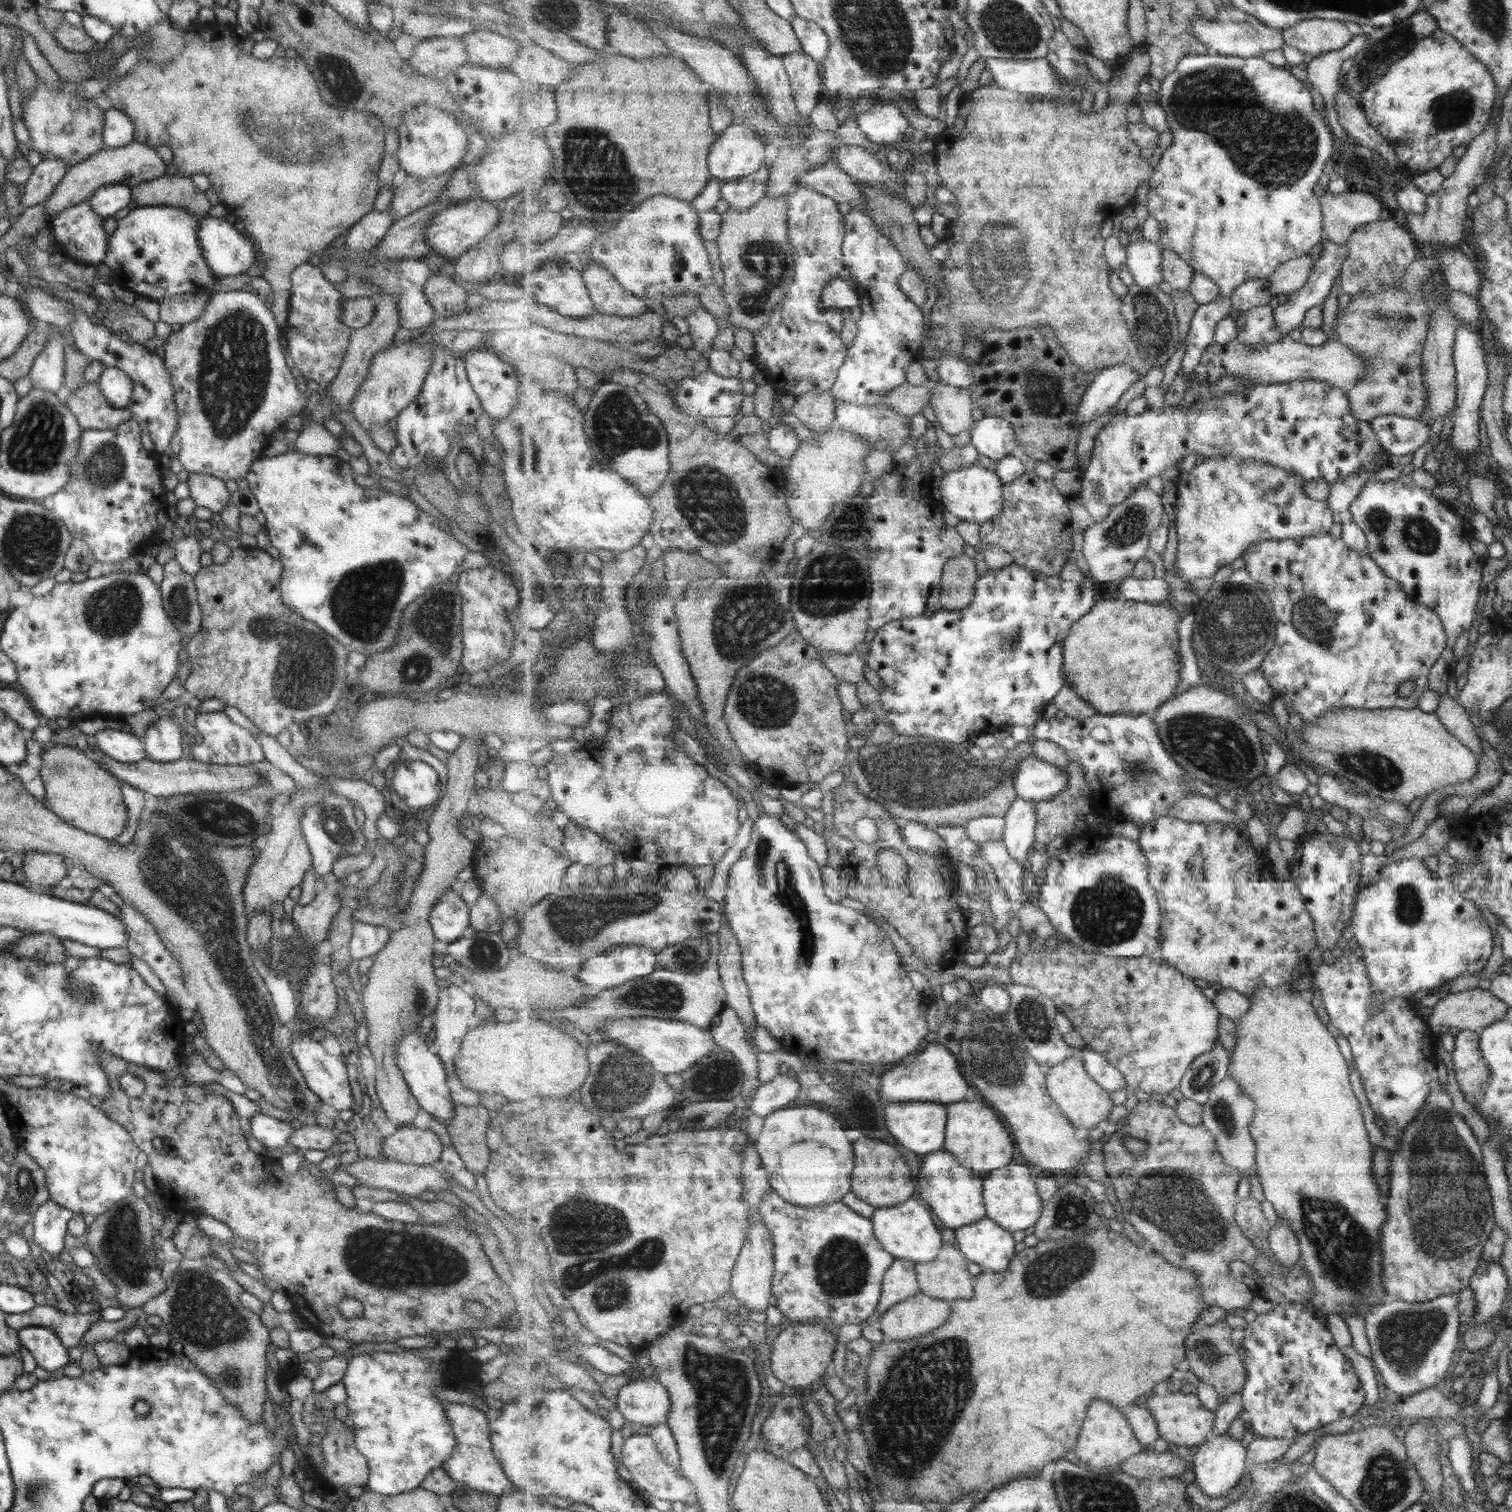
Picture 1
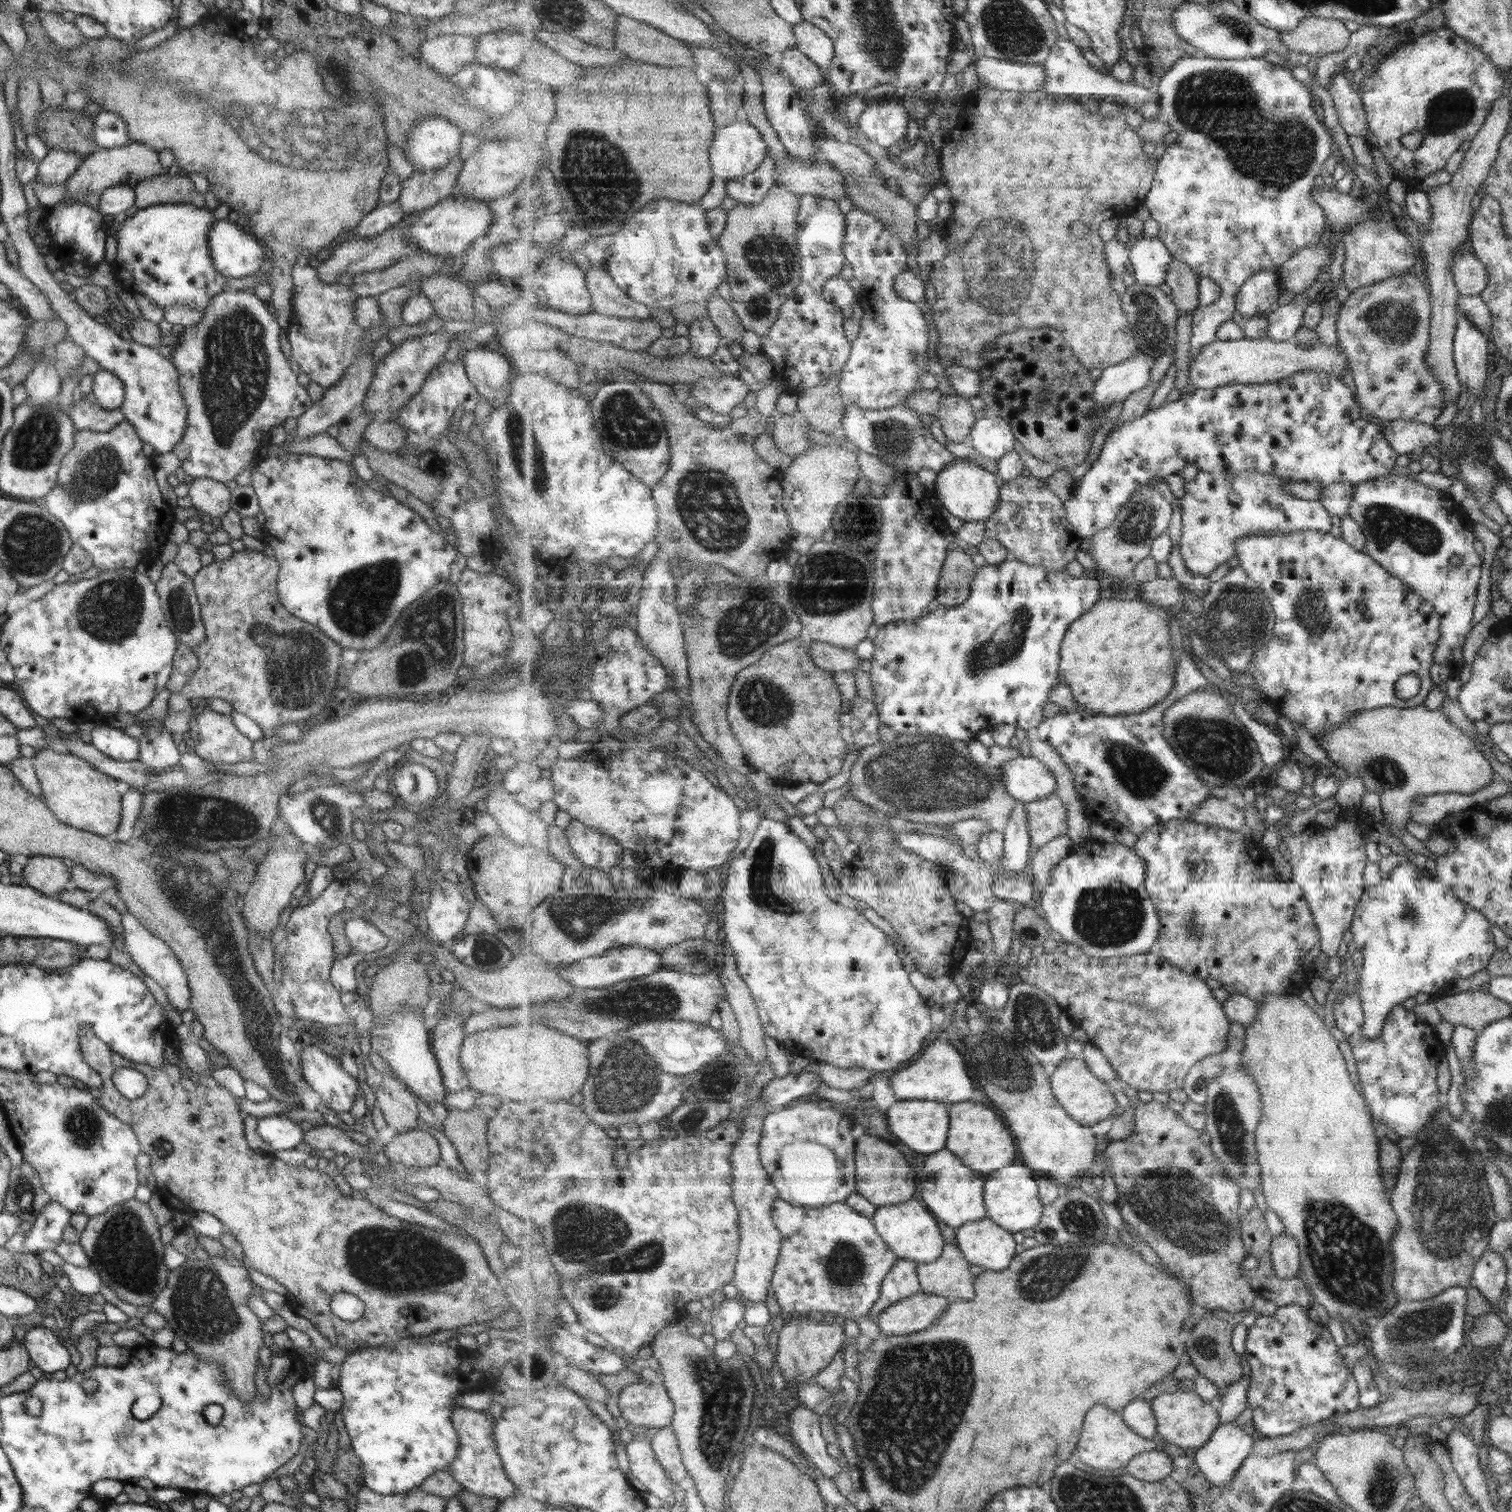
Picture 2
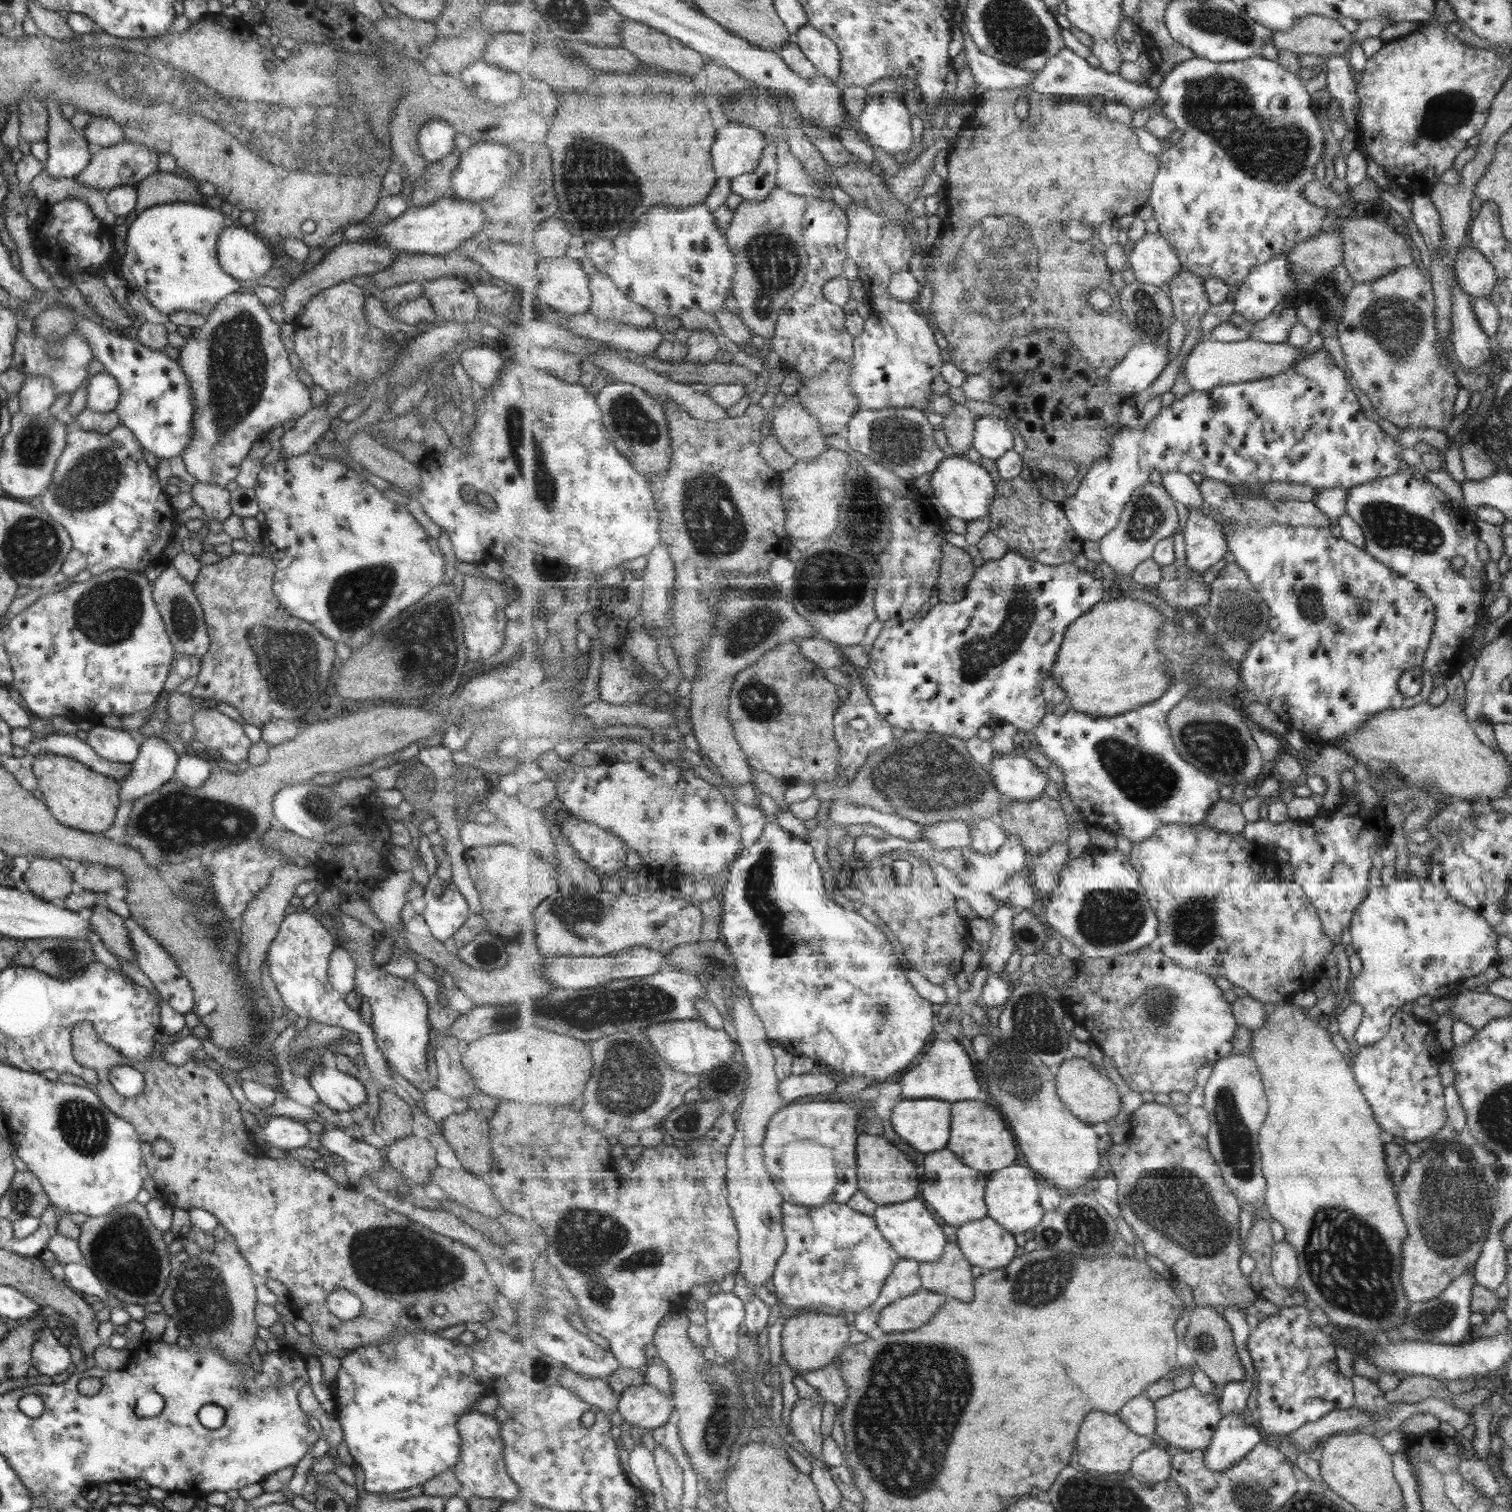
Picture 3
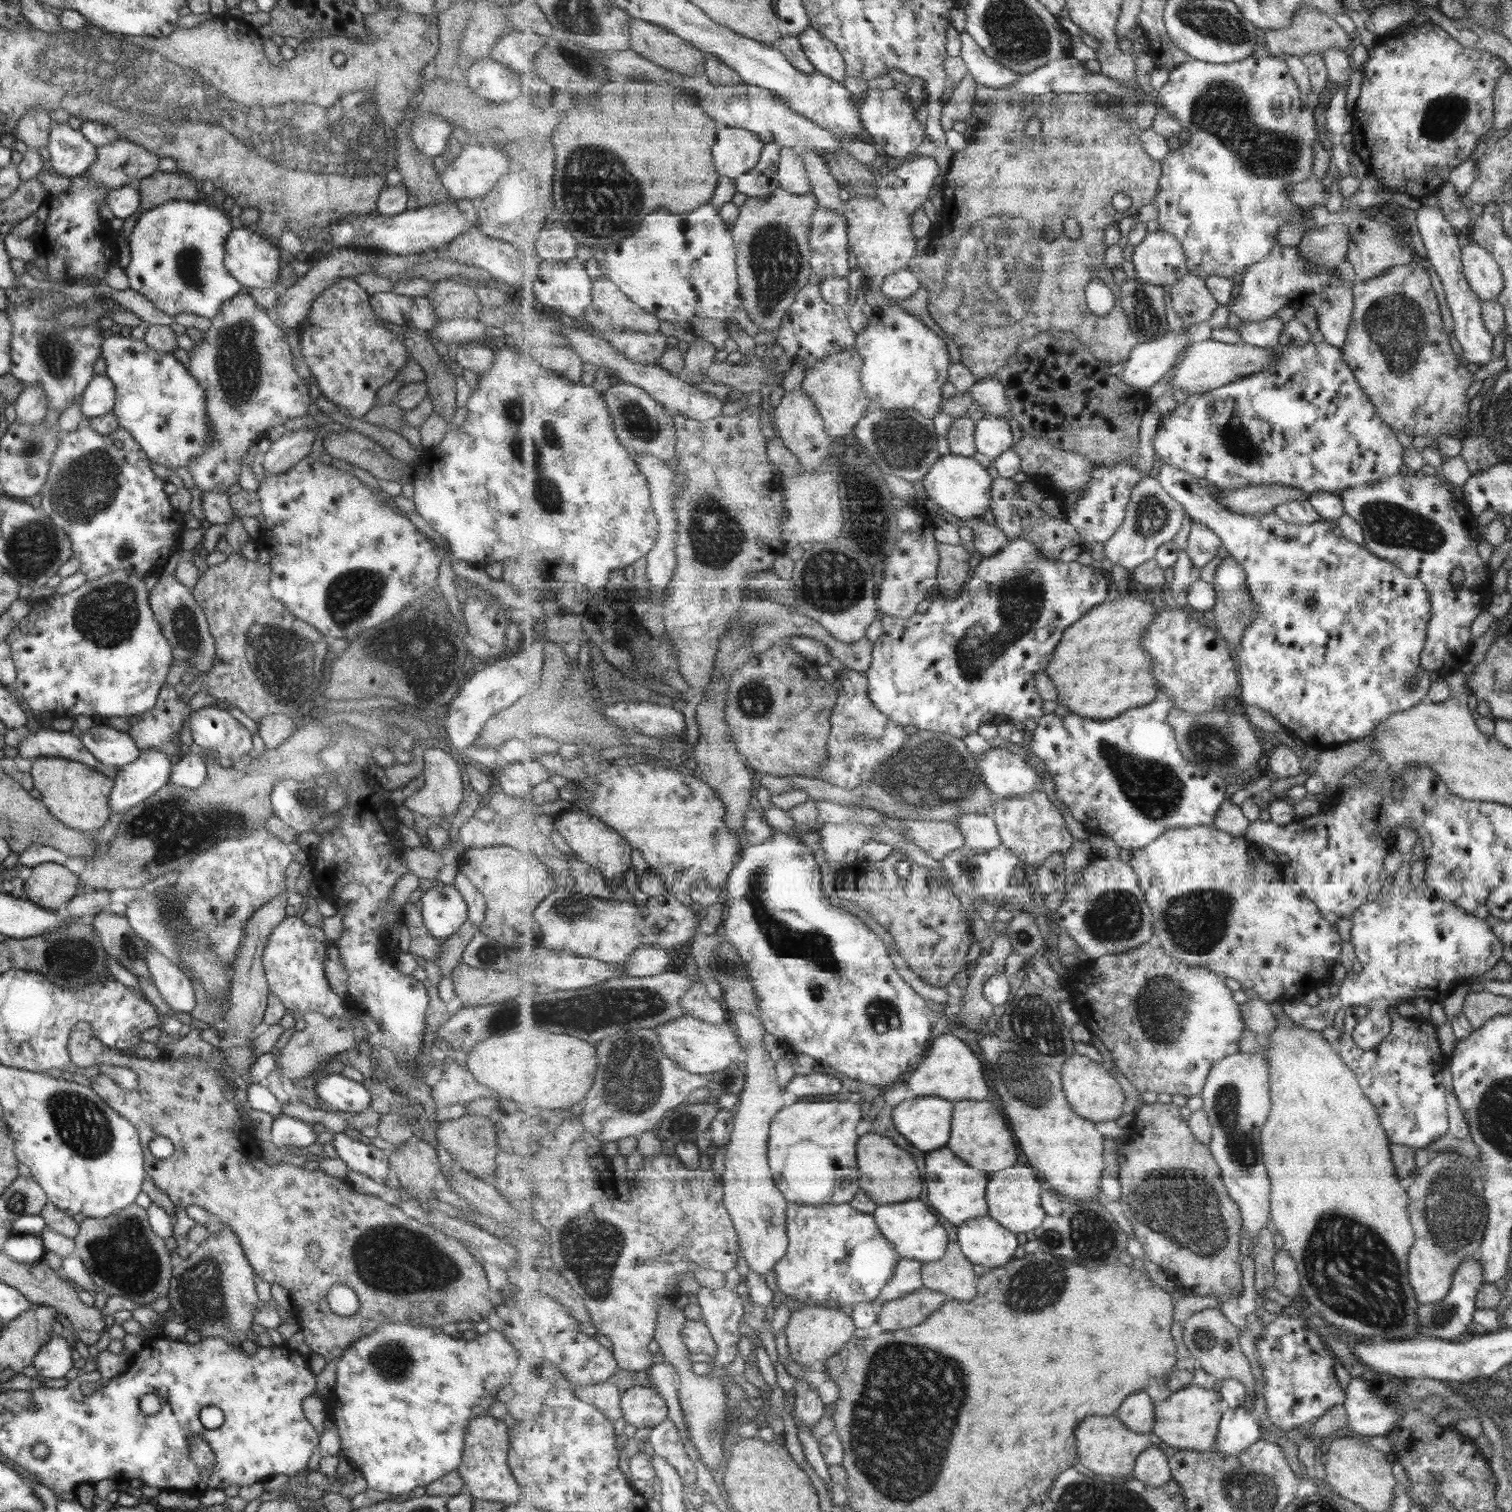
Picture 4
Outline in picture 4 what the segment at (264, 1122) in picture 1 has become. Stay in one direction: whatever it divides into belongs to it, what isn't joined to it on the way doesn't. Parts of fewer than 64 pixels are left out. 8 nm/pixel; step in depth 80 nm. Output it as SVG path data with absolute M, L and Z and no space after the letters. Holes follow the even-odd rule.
M284 1115L274 1118L270 1133L269 1140L277 1148L306 1149L317 1142L315 1141L317 1135L313 1133L311 1126L301 1120Z

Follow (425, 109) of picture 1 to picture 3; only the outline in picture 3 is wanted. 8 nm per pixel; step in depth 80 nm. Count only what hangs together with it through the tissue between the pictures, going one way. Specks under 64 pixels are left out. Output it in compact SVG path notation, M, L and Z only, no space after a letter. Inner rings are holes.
M443 120L425 123L417 136L419 155L427 164L440 161L453 151L454 136L454 129Z

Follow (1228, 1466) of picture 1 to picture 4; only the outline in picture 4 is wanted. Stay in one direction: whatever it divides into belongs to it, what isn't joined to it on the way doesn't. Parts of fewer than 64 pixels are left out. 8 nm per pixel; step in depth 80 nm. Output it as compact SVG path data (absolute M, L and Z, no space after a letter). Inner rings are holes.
M1243 1405L1227 1408L1216 1438L1215 1449L1227 1456L1237 1456L1259 1442L1263 1427Z

